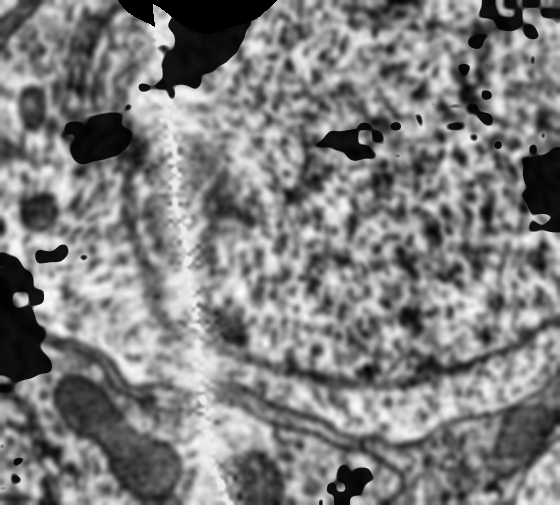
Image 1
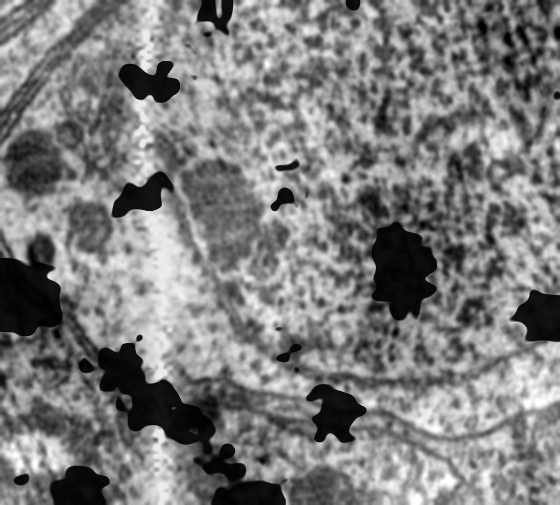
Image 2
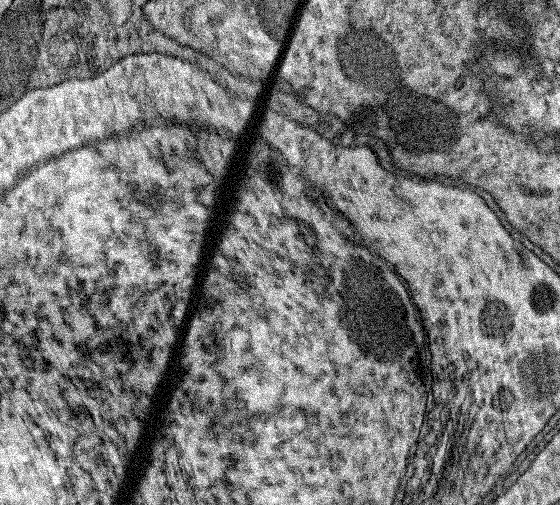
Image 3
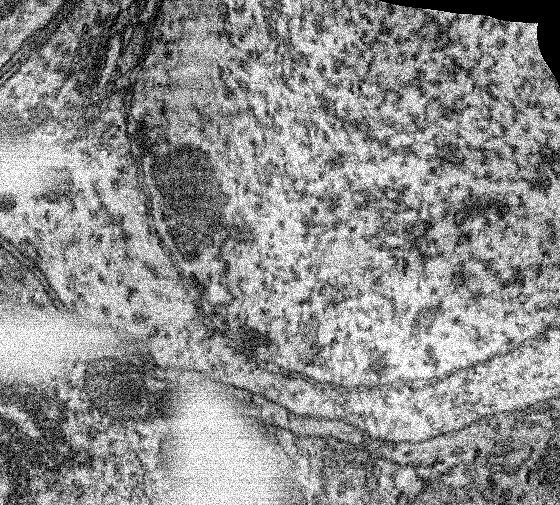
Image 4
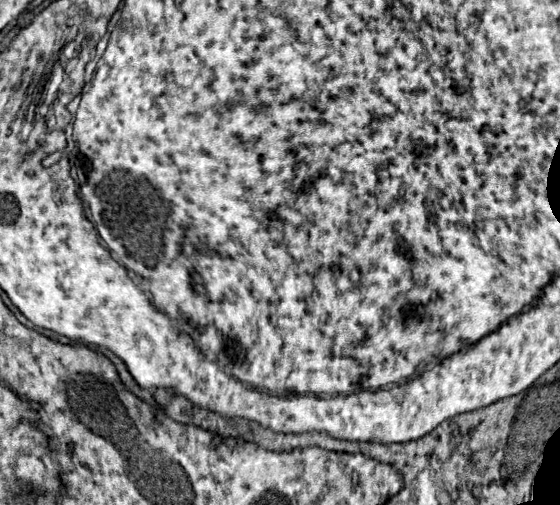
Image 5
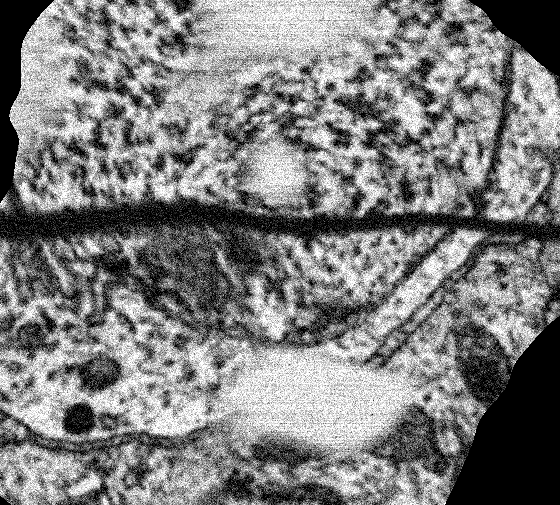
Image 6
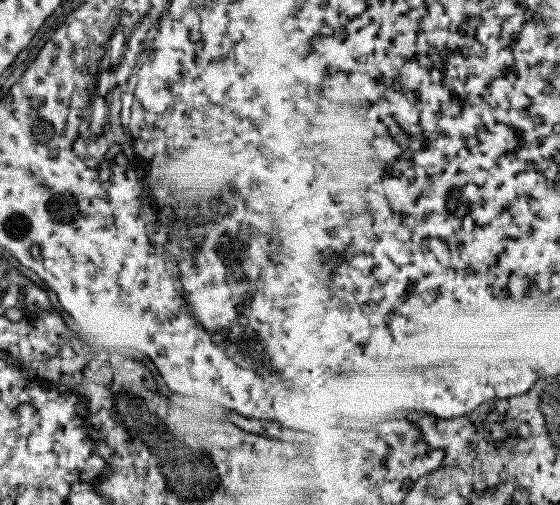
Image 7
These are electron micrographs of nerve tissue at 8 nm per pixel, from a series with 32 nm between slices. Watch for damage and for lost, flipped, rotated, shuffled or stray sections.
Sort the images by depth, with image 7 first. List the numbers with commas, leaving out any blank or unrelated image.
7, 6, 1, 5, 3, 2, 4

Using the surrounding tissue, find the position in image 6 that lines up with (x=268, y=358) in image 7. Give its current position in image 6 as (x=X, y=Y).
(x=347, y=309)

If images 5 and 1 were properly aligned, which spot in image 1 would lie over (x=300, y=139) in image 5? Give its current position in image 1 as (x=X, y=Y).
(x=310, y=134)

